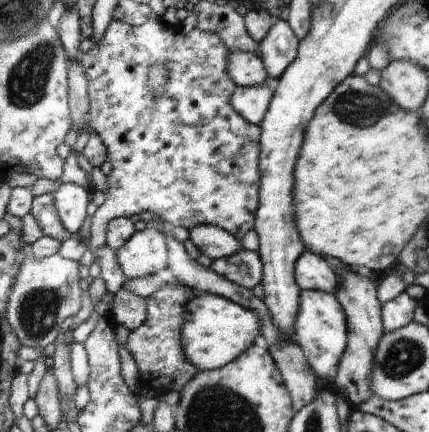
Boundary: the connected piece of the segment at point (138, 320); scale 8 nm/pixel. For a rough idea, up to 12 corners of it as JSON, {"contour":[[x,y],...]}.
{"contour":[[121,288],[109,315],[132,332],[145,323],[146,299]]}

